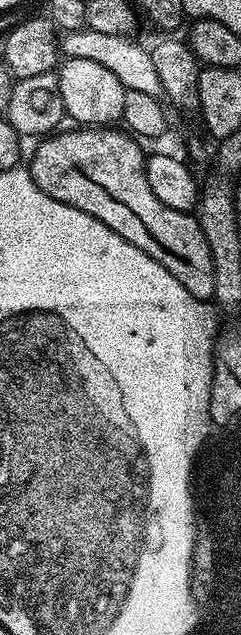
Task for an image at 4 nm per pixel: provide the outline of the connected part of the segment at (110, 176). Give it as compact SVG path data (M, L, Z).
M84 126L75 130L79 131L60 130L40 142L43 144L36 149L35 156L29 162L33 181L49 193L49 197L65 205L73 205L73 209L81 209L81 213L97 217L97 221L113 229L113 233L129 241L129 245L137 245L137 249L149 253L149 257L165 265L165 269L169 269L169 273L173 273L173 277L177 277L177 281L181 281L193 297L210 300L213 296L213 253L209 253L209 241L205 241L205 233L201 233L201 225L194 214L169 209L169 205L157 201L153 189L149 189L149 181L145 181L147 161L145 151L139 148L140 140L123 129Z

